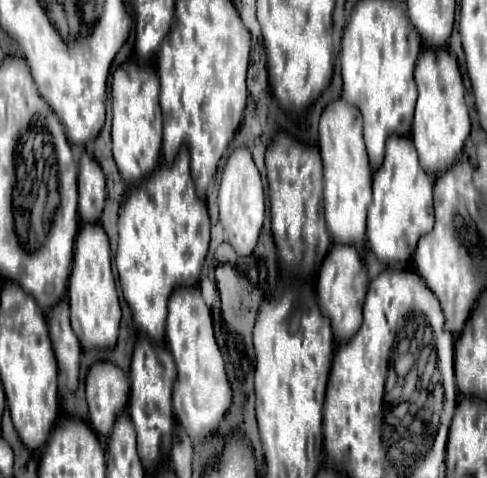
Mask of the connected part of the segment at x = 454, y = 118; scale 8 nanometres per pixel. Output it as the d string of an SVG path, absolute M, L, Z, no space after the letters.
M425 47L415 65L415 83L419 97L411 139L423 169L431 175L437 175L459 159L463 143L469 135L469 109L465 103L465 87L457 59L445 47Z

